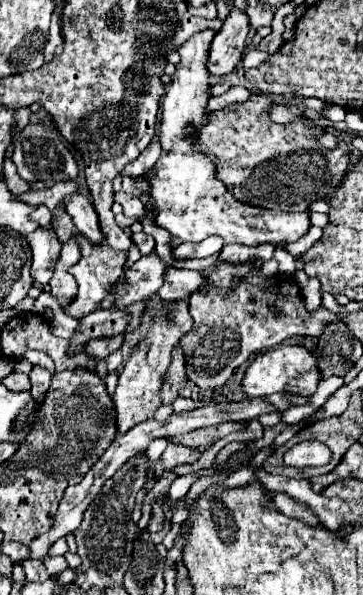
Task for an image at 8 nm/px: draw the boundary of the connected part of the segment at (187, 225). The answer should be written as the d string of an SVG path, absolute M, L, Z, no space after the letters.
M205 29L195 33L177 49L181 61L177 63L177 71L173 73L173 81L163 97L163 123L161 123L161 159L157 161L157 175L151 177L151 197L159 207L159 215L155 223L167 229L171 235L181 241L199 243L207 235L219 235L225 243L239 243L247 247L257 247L263 243L283 245L289 241L297 241L309 231L309 215L307 213L281 213L261 207L251 207L241 201L235 201L233 195L215 179L213 157L193 151L193 143L197 135L187 135L183 127L197 125L201 127L205 121L205 105L209 95L209 71L205 67L209 57L209 45L215 31Z

